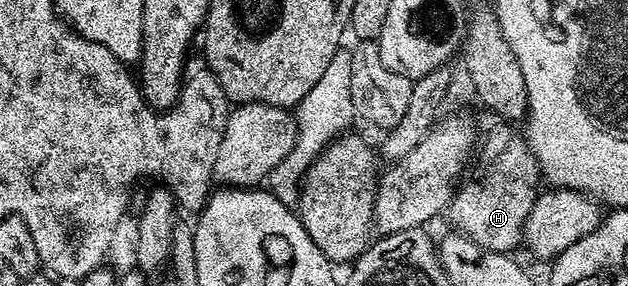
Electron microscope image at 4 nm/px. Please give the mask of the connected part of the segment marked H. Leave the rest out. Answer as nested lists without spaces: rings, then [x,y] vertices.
[[[483,112],[483,115],[481,115],[479,118],[479,122],[477,118],[477,126],[478,129],[482,131],[481,145],[478,147],[477,150],[477,158],[479,154],[479,182],[464,181],[462,185],[460,185],[458,189],[456,189],[455,195],[451,198],[451,202],[447,205],[445,214],[446,217],[451,217],[451,222],[453,225],[455,225],[452,227],[454,227],[454,229],[458,231],[458,233],[465,235],[465,237],[467,237],[469,240],[473,240],[481,248],[485,248],[486,250],[492,250],[493,252],[497,252],[498,254],[511,254],[512,252],[515,252],[515,249],[517,249],[518,246],[521,246],[521,243],[523,242],[523,226],[527,223],[527,217],[529,216],[529,212],[533,208],[533,204],[535,203],[535,201],[537,200],[537,196],[541,192],[541,185],[539,186],[539,182],[541,183],[541,171],[539,169],[539,162],[533,156],[533,152],[528,148],[526,137],[519,136],[519,138],[515,138],[511,142],[512,123],[508,121],[508,119],[501,117],[500,114]]]

